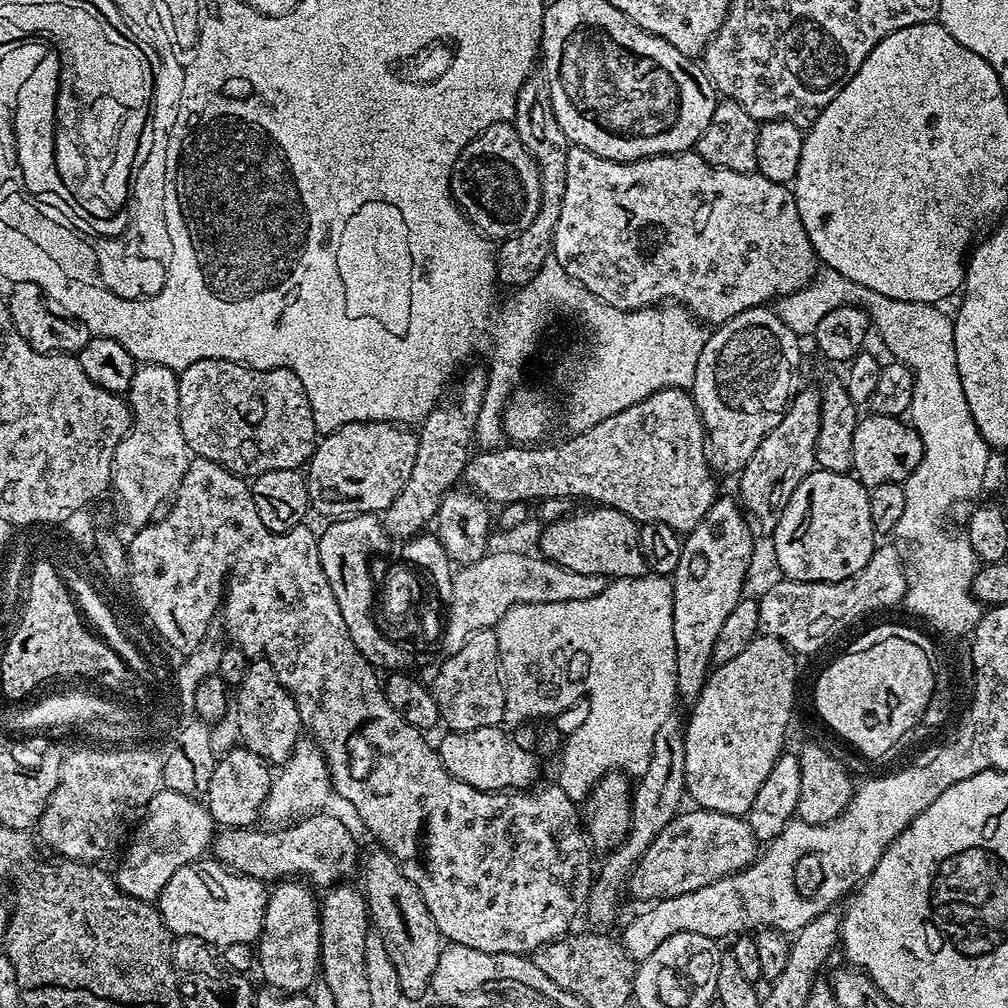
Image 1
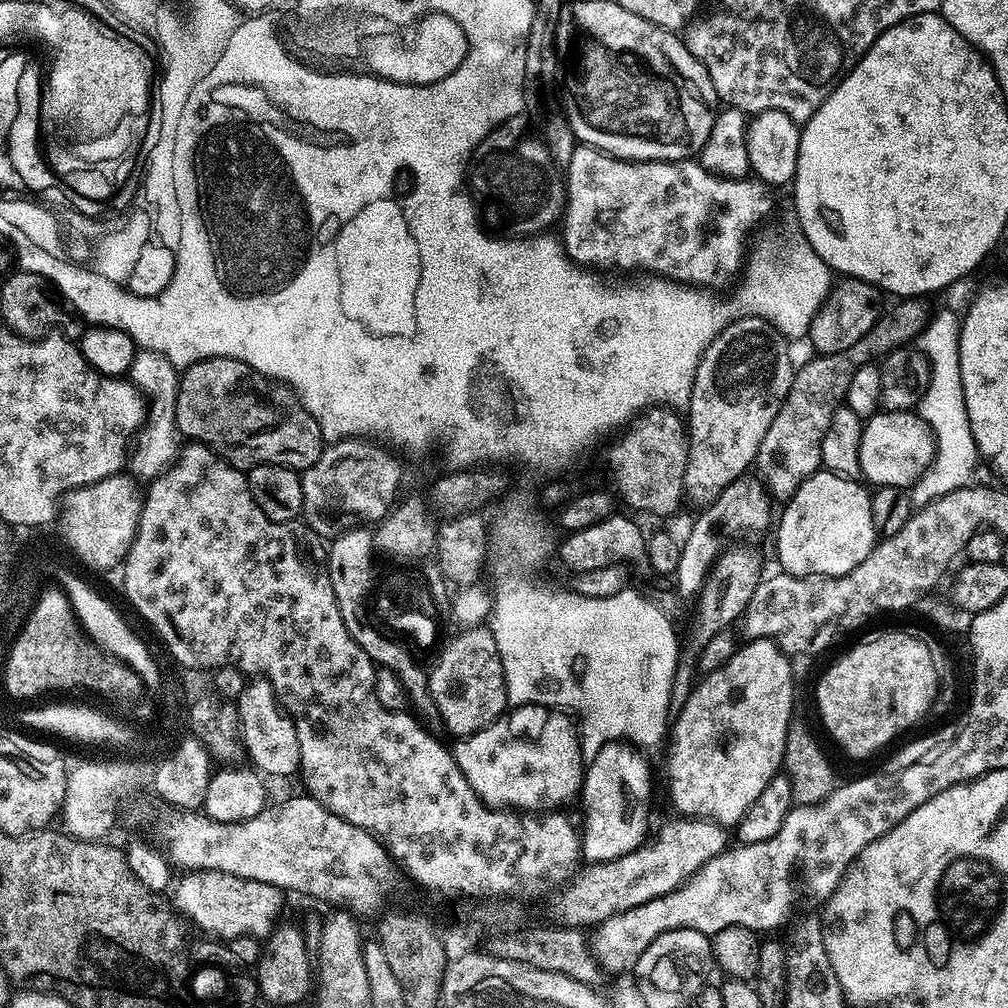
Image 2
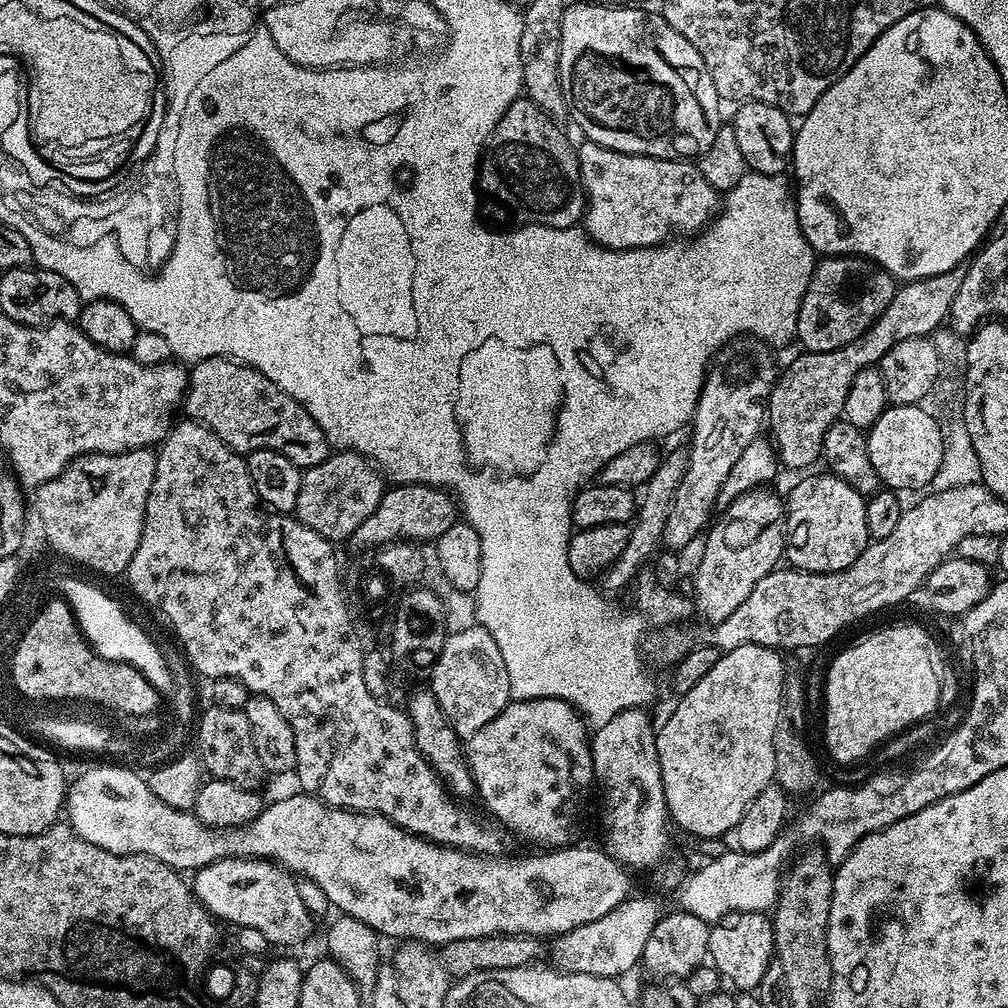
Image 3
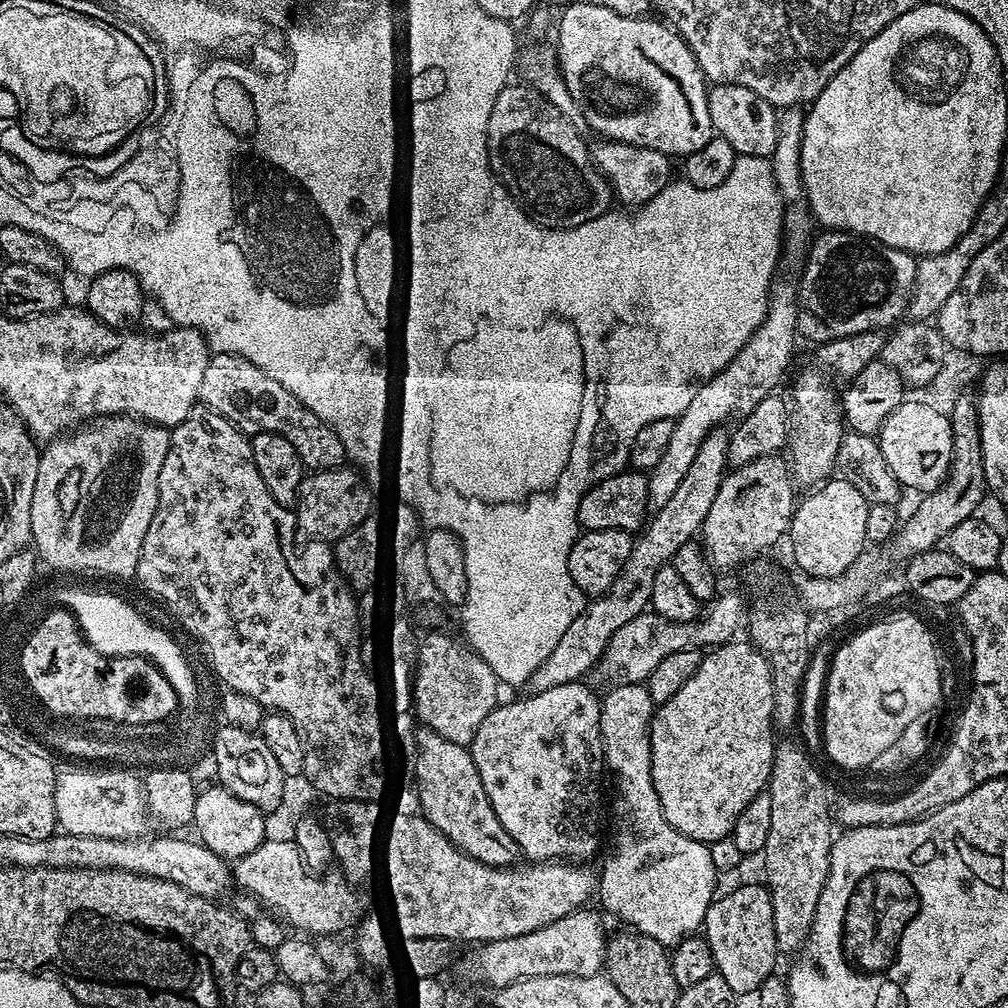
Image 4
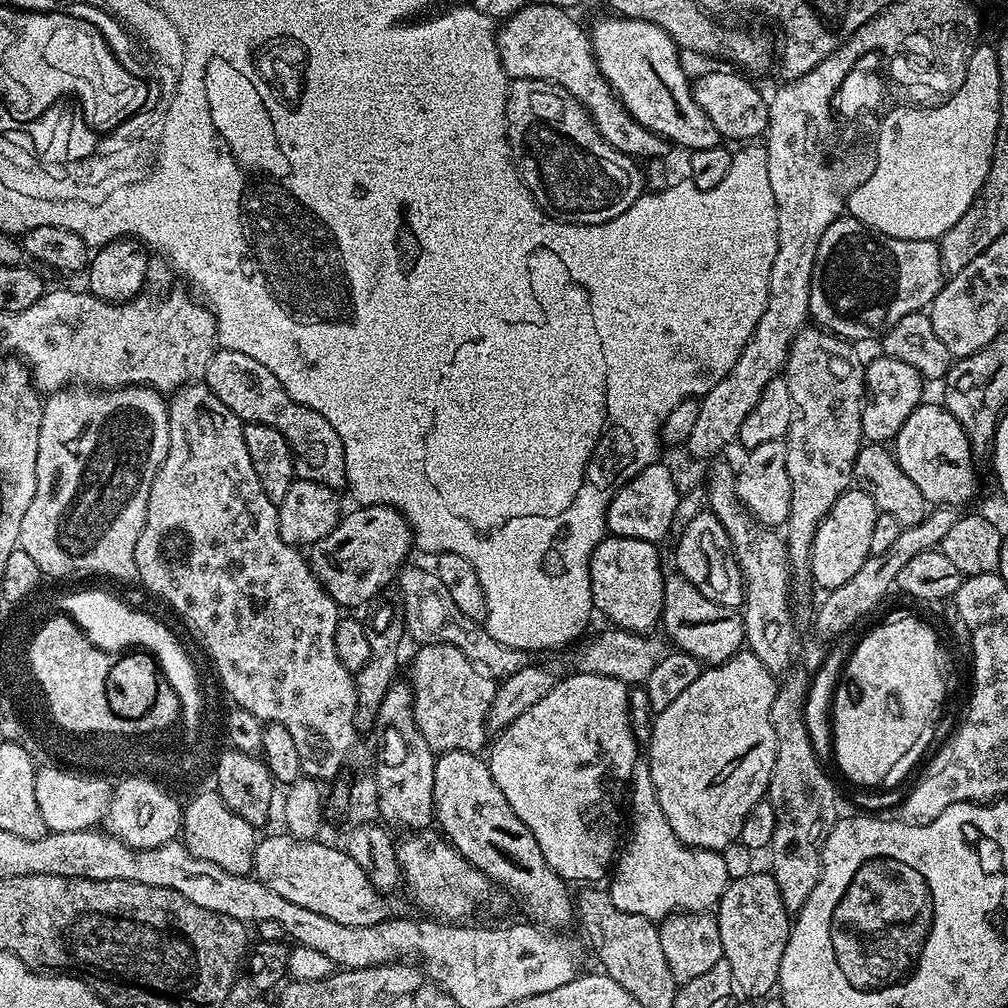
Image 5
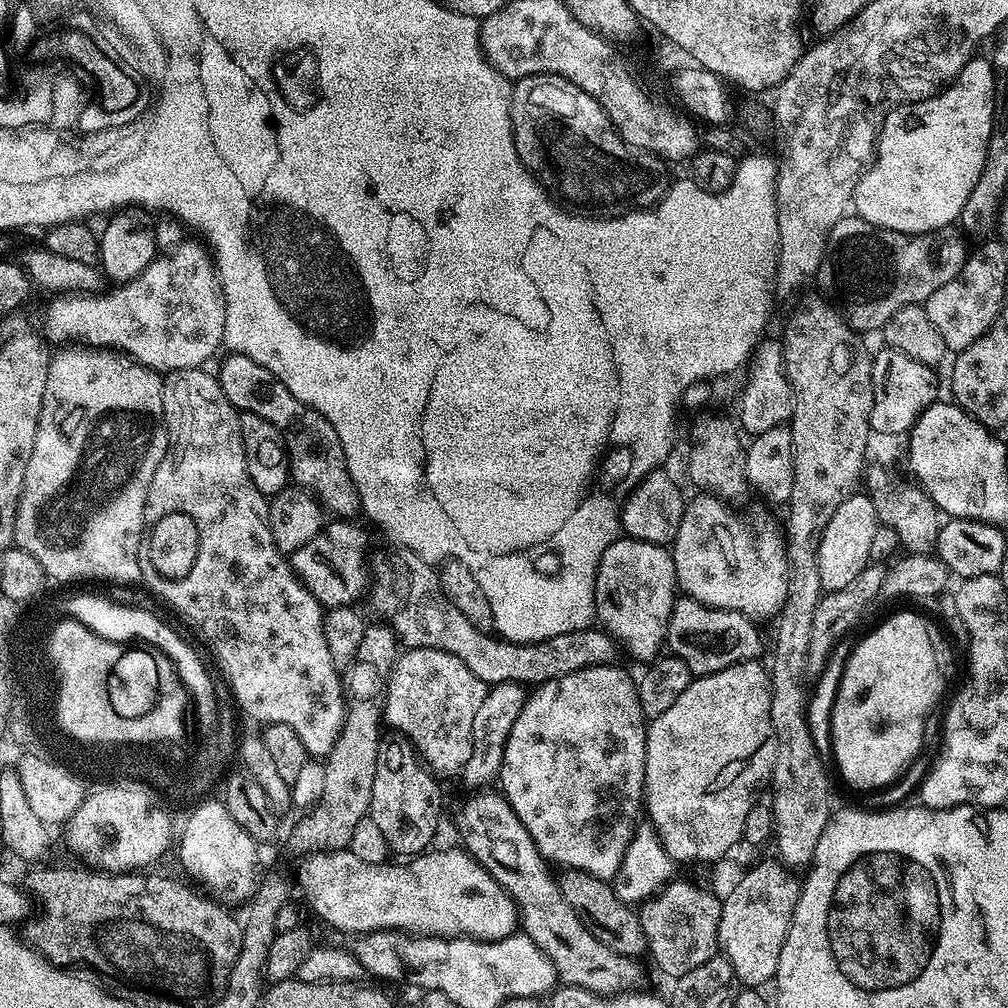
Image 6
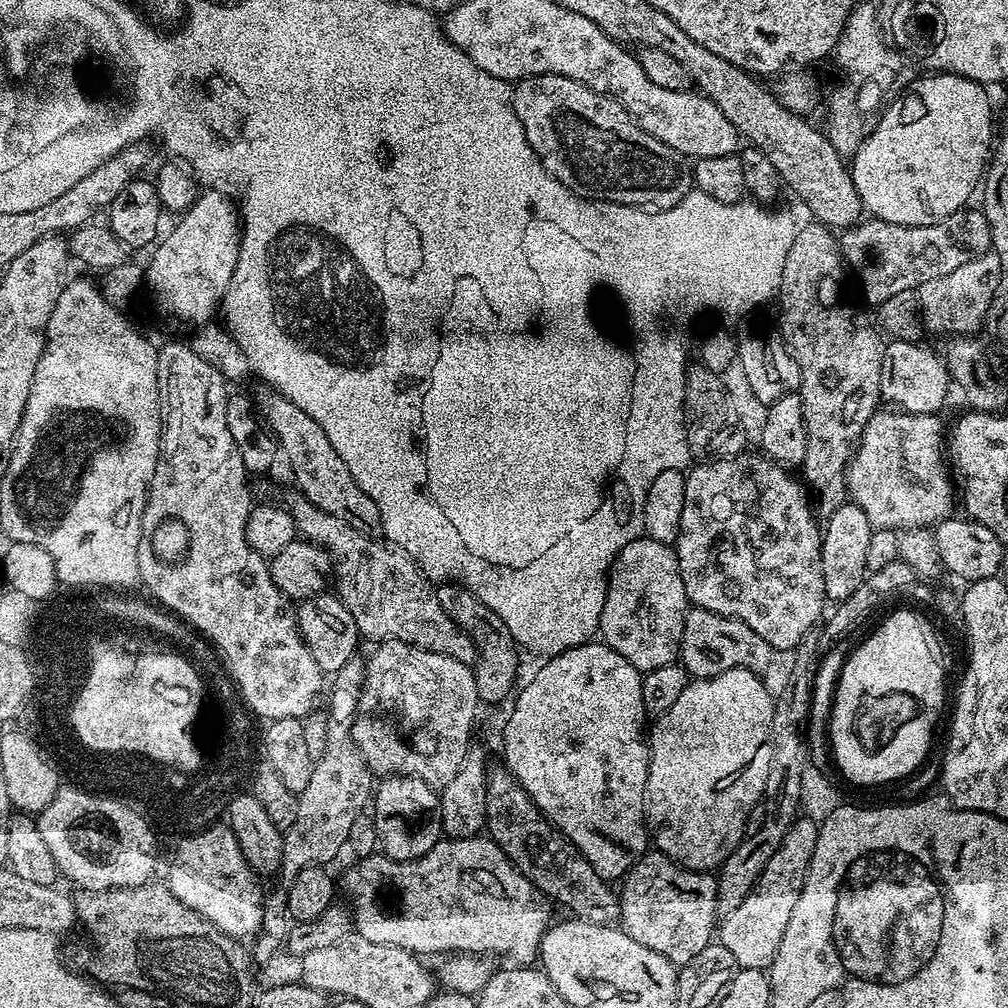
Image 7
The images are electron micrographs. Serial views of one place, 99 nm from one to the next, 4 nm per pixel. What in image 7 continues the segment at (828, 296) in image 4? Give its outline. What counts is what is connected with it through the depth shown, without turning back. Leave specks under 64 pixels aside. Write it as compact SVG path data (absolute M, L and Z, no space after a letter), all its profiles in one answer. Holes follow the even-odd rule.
M965 206L959 212L950 214L933 224L922 226L902 226L894 222L864 218L843 229L839 233L840 252L844 255L845 265L856 275L860 283L860 292L872 303L879 306L894 294L911 292L922 286L922 282L930 282L930 278L942 278L942 274L950 274L950 270L958 270L965 262L970 262L982 254L986 254L992 247L992 231L990 222L986 222L983 211L979 207Z

